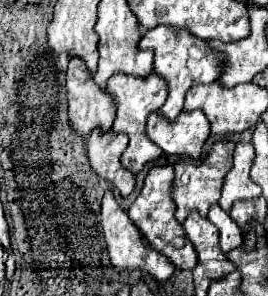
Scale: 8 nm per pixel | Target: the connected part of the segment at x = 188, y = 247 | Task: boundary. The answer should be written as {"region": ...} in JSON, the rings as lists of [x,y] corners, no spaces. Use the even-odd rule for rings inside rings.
{"region":[[[165,164],[165,166],[153,166],[149,170],[149,174],[145,176],[145,184],[141,188],[141,194],[135,198],[135,202],[129,208],[129,218],[135,222],[135,226],[141,230],[141,234],[149,240],[149,244],[159,250],[161,254],[165,254],[177,270],[191,270],[197,264],[197,252],[193,250],[193,244],[189,242],[189,238],[185,236],[183,226],[177,224],[175,220],[175,206],[173,206],[173,198],[171,198],[171,190],[173,190],[173,166]]]}

